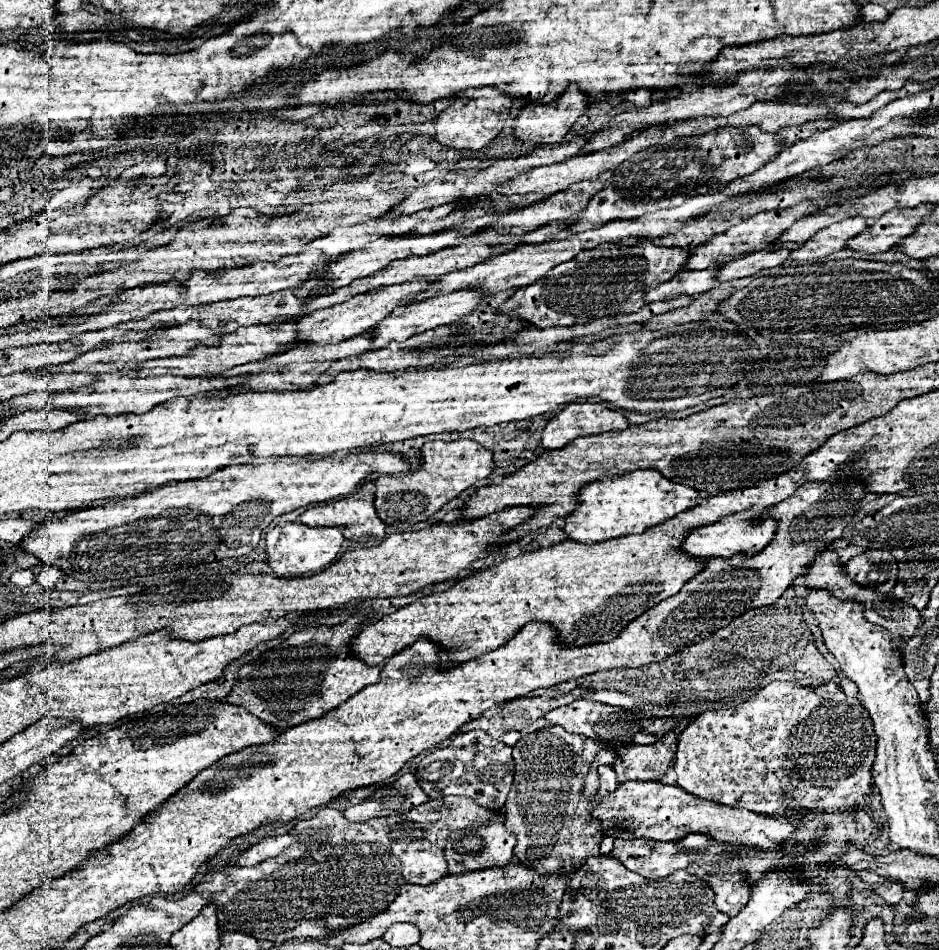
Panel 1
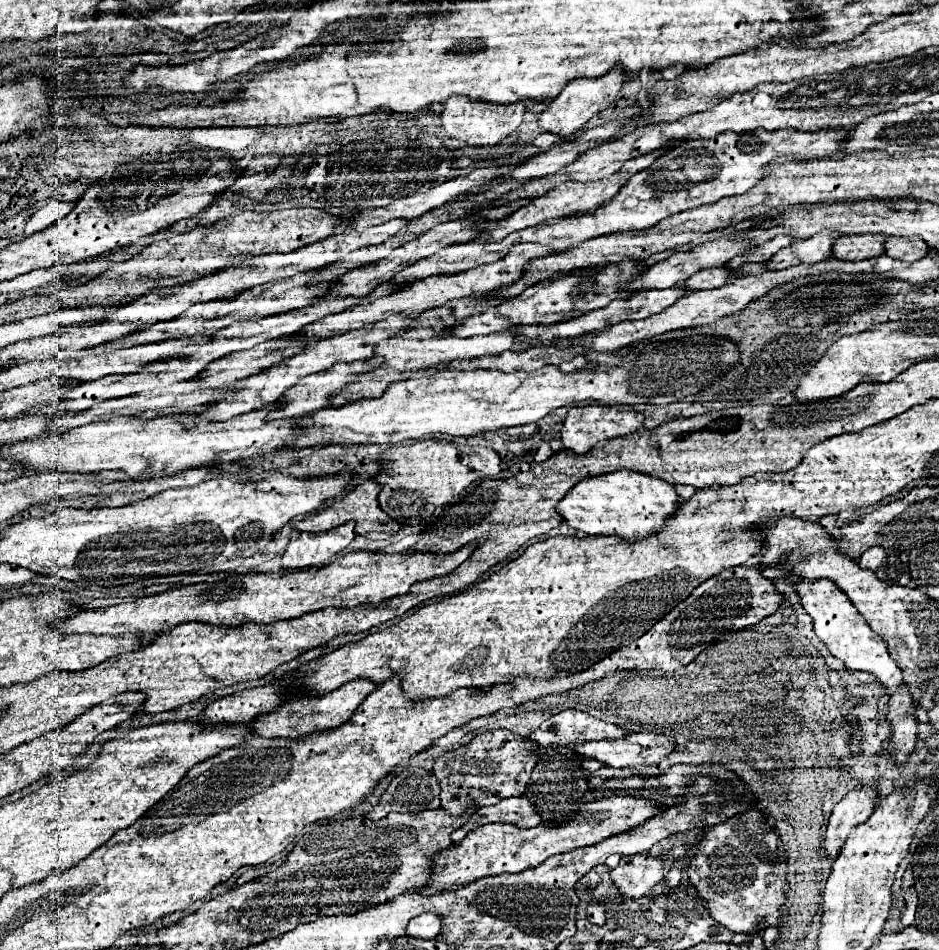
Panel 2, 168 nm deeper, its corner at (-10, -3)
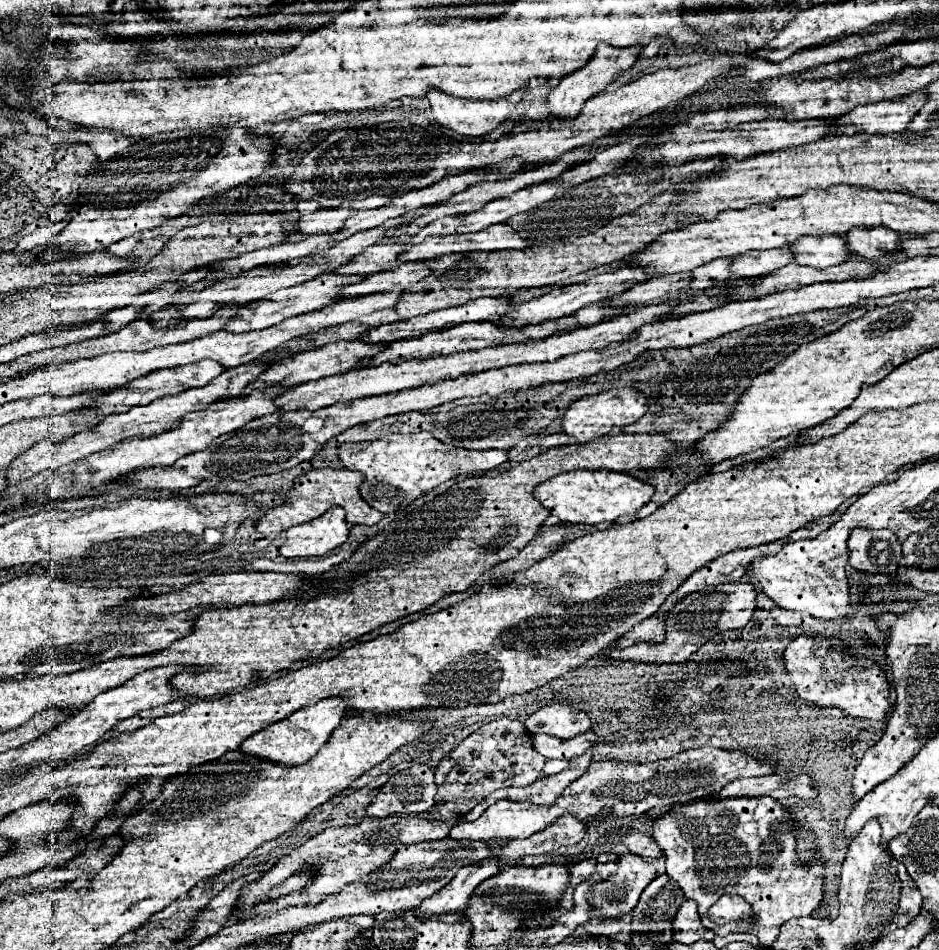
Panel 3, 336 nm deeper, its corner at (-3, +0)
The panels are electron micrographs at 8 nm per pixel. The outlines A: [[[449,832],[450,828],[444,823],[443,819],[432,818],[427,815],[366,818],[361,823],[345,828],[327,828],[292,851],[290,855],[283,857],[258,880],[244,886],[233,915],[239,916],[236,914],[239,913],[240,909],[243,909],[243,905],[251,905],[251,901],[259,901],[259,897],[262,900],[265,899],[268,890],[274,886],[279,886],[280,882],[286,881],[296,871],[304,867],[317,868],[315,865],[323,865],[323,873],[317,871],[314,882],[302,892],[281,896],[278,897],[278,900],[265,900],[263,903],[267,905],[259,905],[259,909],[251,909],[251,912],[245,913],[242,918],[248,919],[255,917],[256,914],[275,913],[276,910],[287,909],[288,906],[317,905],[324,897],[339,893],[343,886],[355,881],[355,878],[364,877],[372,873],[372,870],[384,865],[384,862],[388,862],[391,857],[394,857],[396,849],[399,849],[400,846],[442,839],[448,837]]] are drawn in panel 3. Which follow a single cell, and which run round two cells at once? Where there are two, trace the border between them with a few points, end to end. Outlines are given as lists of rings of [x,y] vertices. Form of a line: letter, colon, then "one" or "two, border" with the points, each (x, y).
A: one

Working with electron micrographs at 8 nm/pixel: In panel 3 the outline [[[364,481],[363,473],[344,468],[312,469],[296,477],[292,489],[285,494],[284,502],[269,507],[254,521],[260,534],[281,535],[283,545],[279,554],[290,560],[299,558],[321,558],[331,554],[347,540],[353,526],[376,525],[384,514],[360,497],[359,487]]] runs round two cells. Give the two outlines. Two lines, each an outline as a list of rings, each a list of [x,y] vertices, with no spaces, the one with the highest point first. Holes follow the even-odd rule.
[[[344,468],[312,469],[296,477],[292,489],[285,494],[284,502],[269,507],[261,517],[254,521],[255,529],[260,534],[281,535],[294,525],[302,525],[323,515],[327,508],[338,505],[346,511],[346,521],[350,527],[357,525],[372,526],[384,518],[384,514],[371,506],[360,497],[359,487],[364,481],[363,473]]]
[[[333,505],[316,519],[286,529],[282,534],[283,545],[278,549],[279,554],[290,560],[316,559],[331,554],[333,549],[341,547],[351,534],[345,513],[338,505]]]

